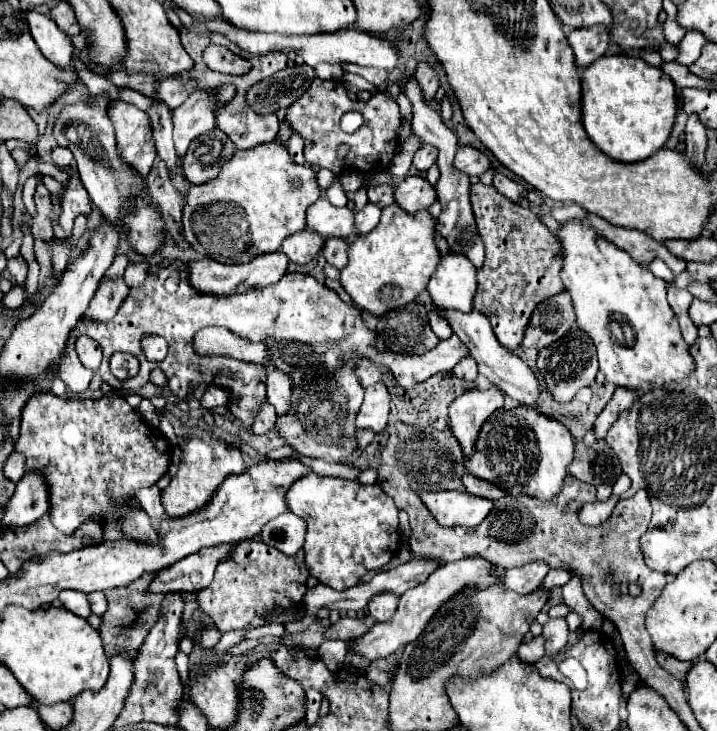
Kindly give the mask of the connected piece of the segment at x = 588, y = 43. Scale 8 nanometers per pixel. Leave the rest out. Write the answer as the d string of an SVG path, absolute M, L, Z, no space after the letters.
M590 26L590 28L574 28L568 34L568 42L576 54L578 66L590 66L594 60L602 58L608 48L610 32L606 26Z

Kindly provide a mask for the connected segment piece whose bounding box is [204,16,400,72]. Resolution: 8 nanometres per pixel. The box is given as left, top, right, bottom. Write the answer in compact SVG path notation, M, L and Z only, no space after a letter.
M216 16L212 20L204 22L208 32L214 34L222 34L226 36L230 42L234 42L238 48L254 54L254 56L262 56L262 54L270 54L270 52L294 52L298 54L306 64L316 66L320 62L328 62L328 64L342 64L342 62L352 62L352 64L360 64L360 66L374 66L374 68L384 68L384 70L392 70L400 58L396 48L386 40L386 38L374 38L368 32L360 32L360 30L342 30L342 32L334 32L332 36L282 36L282 34L264 34L264 32L246 32L234 24L230 24L228 20Z

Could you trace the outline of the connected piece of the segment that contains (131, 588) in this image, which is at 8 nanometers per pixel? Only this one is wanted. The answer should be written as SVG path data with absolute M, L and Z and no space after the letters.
M150 572L140 576L138 580L118 586L114 590L106 590L106 600L108 600L108 610L102 614L102 626L100 626L100 638L106 648L106 656L112 658L120 650L126 650L126 654L136 654L140 646L144 644L150 628L156 624L160 618L160 604L166 594L150 594L150 584L158 572Z

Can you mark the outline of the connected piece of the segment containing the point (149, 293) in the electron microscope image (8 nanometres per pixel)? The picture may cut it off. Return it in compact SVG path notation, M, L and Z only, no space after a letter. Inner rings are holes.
M180 262L162 268L158 272L158 280L146 278L146 282L138 288L132 288L128 298L124 300L122 308L118 310L118 316L110 320L110 324L90 324L90 322L80 322L70 338L70 344L74 346L76 338L80 334L86 334L94 338L104 352L104 360L100 366L100 376L114 386L114 376L108 368L108 360L112 352L130 352L140 360L140 372L134 378L128 378L124 382L118 382L120 388L138 392L146 382L148 376L154 368L164 370L170 392L184 400L188 396L190 388L196 388L200 384L216 384L222 388L228 388L232 394L240 396L240 402L228 402L226 408L242 420L244 426L254 424L254 414L260 406L260 400L266 400L266 368L262 364L252 364L252 366L242 366L238 360L226 360L226 358L200 358L192 350L192 338L198 328L202 326L226 326L238 336L248 338L250 342L262 342L268 346L268 358L274 368L282 368L282 372L290 378L294 386L300 386L302 380L312 380L310 372L312 368L326 368L328 372L334 372L342 368L344 364L356 366L360 360L370 360L374 364L386 366L392 374L394 380L402 388L412 388L430 376L438 372L450 372L458 360L468 356L466 346L456 338L440 340L440 344L434 350L428 350L422 356L404 356L404 354L394 354L388 350L378 350L376 346L376 332L370 330L364 320L362 320L362 308L352 306L344 302L336 292L328 290L322 282L318 282L310 274L284 274L276 284L266 286L266 288L254 288L250 292L244 292L242 296L198 296L194 290L190 290L190 284L186 284L186 270L182 268ZM178 272L180 284L174 294L168 294L164 290L164 280L172 274ZM144 336L162 336L168 342L168 354L162 362L150 362L146 360L142 352L142 338Z

